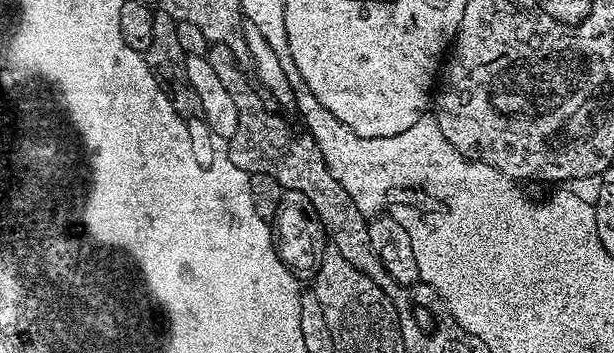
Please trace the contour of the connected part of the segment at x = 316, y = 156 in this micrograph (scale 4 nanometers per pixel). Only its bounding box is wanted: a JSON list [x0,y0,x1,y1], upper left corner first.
[205,44,404,301]

